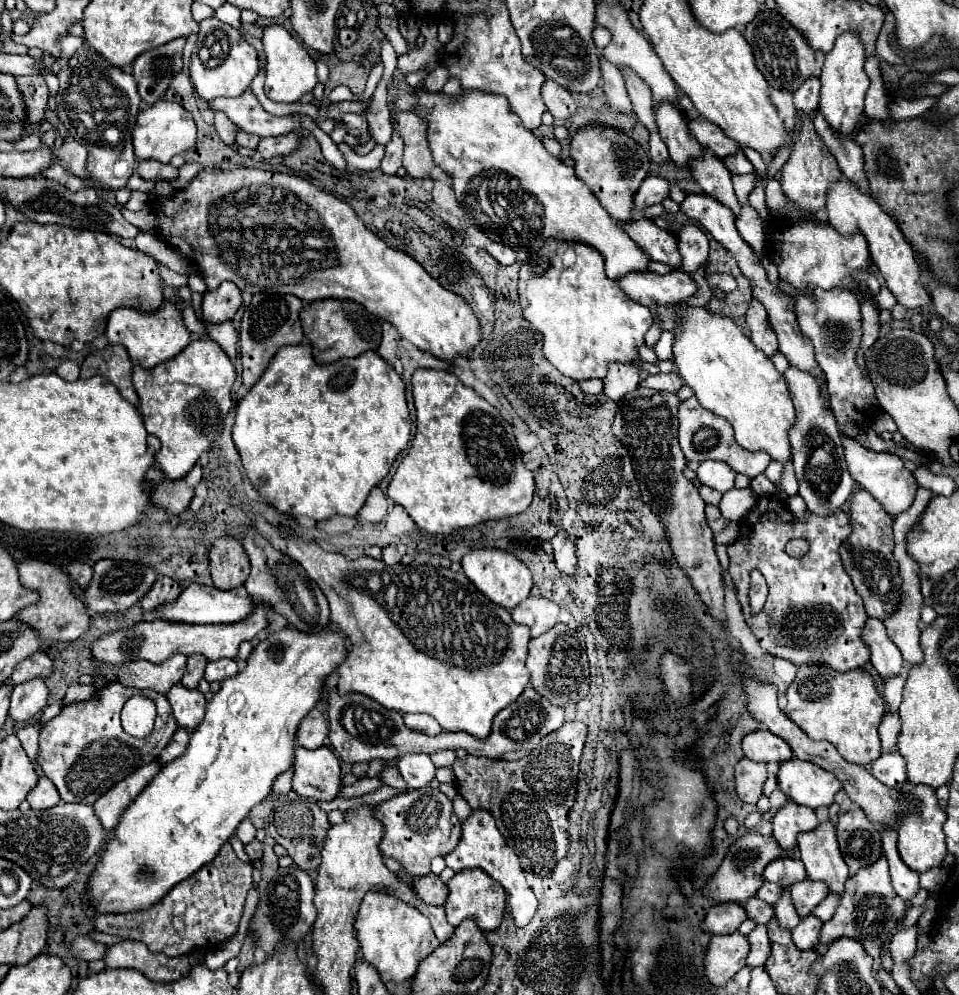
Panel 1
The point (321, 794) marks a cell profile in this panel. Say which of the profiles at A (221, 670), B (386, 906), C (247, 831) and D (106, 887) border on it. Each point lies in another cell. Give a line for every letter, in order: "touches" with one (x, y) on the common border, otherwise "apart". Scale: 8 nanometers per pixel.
A: apart
B: apart
C: apart
D: touches (294, 756)

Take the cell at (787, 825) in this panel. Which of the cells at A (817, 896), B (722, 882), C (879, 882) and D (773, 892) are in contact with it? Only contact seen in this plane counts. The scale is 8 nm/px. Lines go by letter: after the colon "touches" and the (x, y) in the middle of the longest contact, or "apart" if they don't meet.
A: apart
B: touches (777, 843)
C: apart
D: apart

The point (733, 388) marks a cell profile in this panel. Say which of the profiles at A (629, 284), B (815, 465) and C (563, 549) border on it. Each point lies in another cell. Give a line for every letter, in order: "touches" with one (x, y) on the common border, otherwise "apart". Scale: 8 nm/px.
A: touches (665, 305)
B: touches (794, 416)
C: apart

